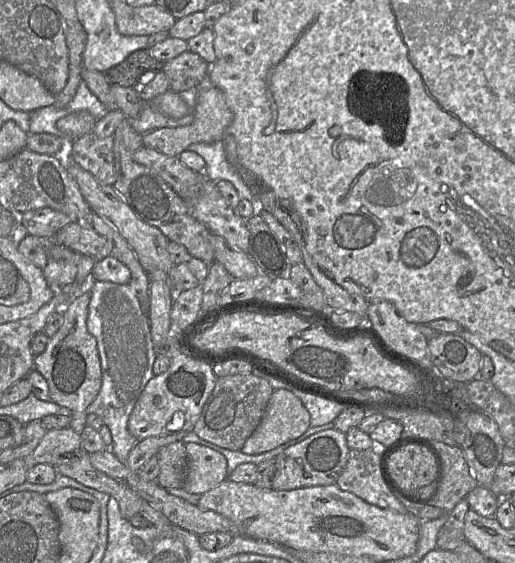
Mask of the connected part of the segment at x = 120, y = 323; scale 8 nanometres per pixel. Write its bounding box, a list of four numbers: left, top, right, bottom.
[86,281,157,464]

